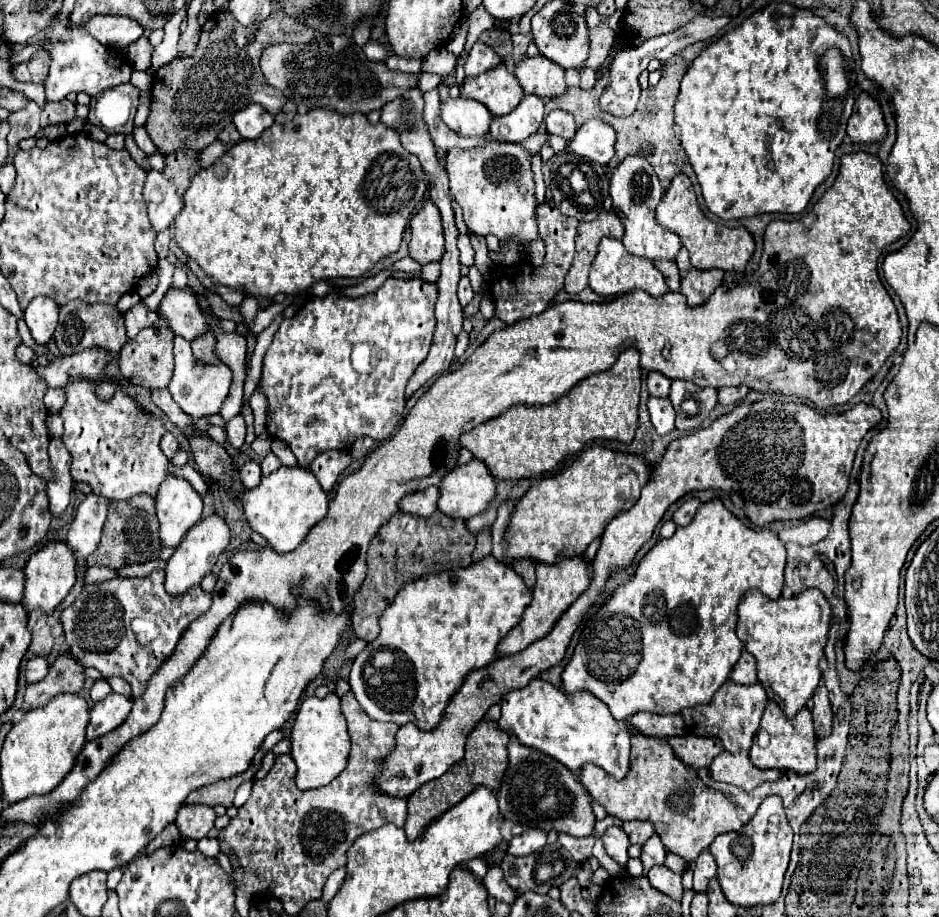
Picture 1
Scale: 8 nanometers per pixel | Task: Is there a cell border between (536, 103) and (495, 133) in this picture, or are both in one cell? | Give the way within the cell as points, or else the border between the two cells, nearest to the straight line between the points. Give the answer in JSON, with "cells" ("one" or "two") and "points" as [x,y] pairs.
{"cells":"one","points":[[500,122],[495,126]]}

